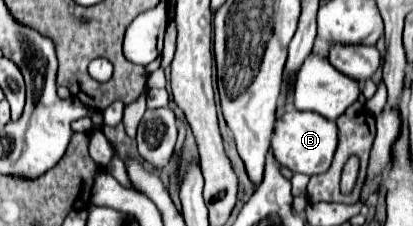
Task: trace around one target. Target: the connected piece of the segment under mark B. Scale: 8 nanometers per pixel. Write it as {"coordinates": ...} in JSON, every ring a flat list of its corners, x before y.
{"coordinates":[[289,109,275,121,271,153,279,165,291,169,293,173,305,173,305,175,325,173,325,169,329,169,331,165,335,149,337,149,337,125,317,113]]}

